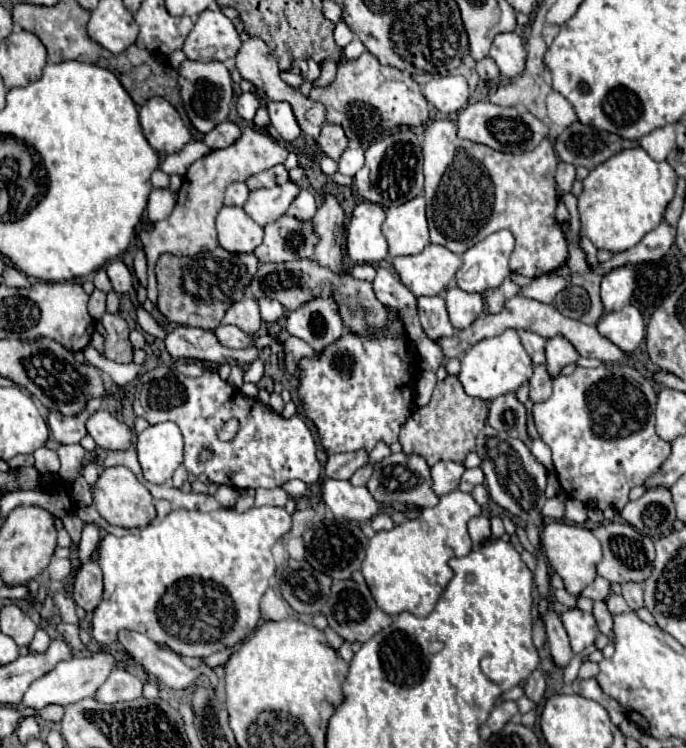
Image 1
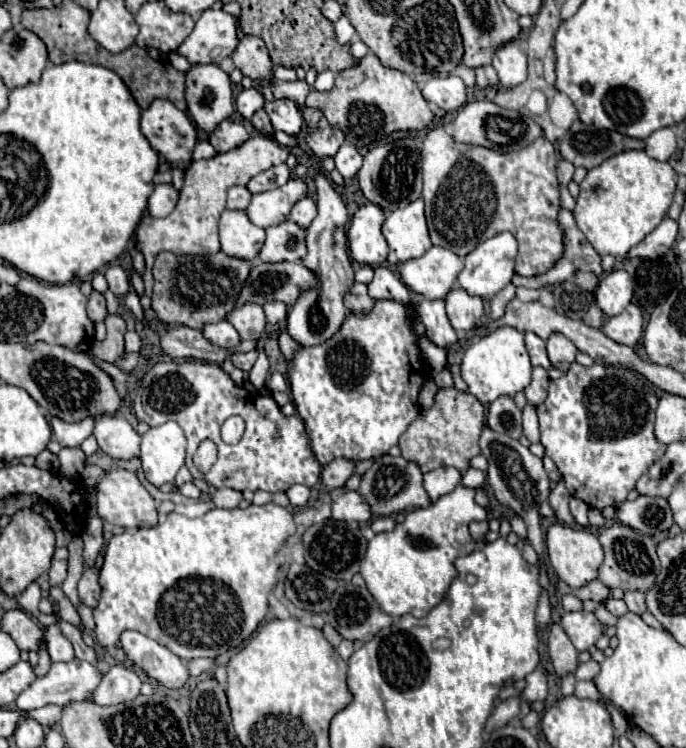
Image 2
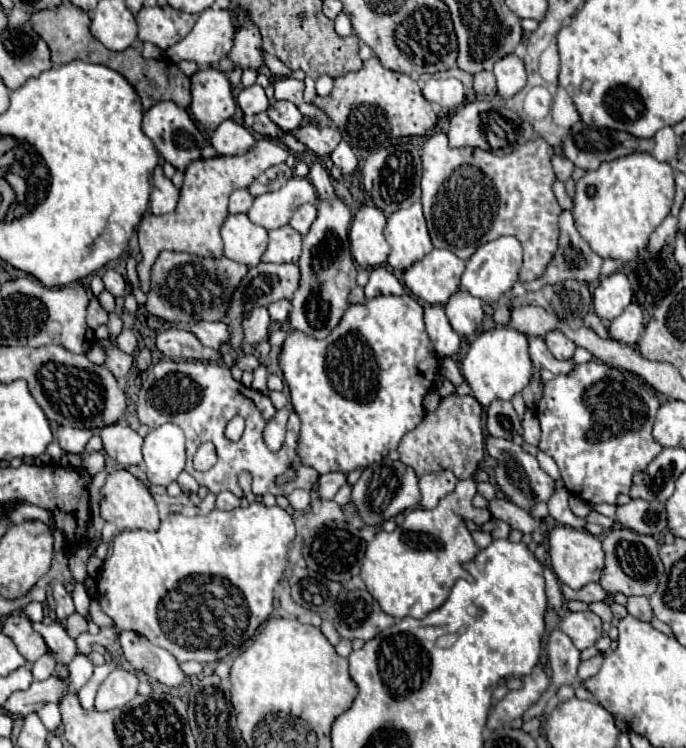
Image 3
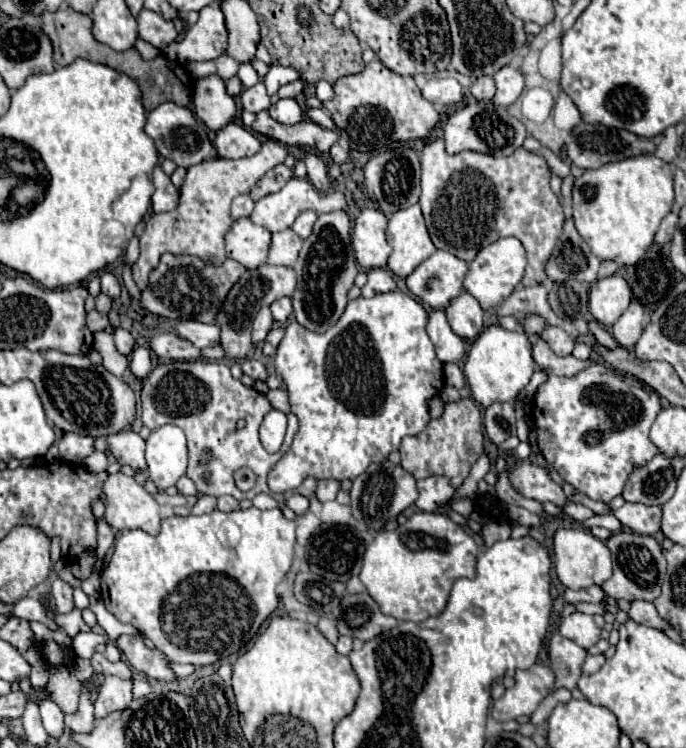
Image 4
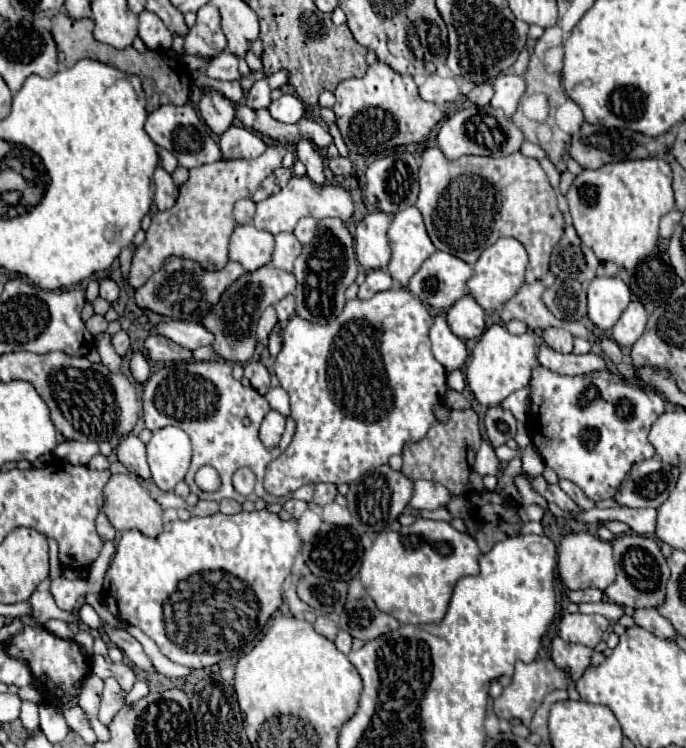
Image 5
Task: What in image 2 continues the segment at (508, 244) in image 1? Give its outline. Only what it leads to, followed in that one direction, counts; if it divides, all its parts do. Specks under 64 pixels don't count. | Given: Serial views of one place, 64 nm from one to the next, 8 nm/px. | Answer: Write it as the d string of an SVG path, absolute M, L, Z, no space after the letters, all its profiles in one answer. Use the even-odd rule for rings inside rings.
M502 232L482 244L478 244L466 258L464 258L464 270L458 276L460 286L472 294L472 296L480 296L482 300L490 300L492 296L496 296L504 286L510 284L512 276L514 276L514 260L518 256L518 242L510 232Z

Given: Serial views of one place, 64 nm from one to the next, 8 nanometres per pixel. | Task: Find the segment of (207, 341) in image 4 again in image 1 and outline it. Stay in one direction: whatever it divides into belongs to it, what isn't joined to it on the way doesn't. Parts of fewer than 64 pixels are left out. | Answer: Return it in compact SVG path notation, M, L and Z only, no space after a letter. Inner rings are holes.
M216 326L214 328L214 334L218 338L218 342L226 348L246 348L246 346L252 346L252 338L248 334L242 334L242 330L238 330L236 326Z

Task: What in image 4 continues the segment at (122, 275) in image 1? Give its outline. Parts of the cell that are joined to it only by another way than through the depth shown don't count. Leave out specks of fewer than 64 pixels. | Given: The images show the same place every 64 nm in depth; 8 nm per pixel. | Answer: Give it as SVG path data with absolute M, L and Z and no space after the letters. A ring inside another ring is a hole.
M106 272L100 280L102 280L102 294L110 296L112 300L120 296L120 284L118 284L118 280L116 280L114 274L108 274L108 272Z

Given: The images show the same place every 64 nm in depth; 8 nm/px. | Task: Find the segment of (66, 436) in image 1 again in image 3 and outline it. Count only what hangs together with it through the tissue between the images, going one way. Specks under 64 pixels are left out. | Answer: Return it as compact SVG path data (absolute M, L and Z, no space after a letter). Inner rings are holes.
M58 428L58 444L68 454L84 454L84 448L88 440L92 438L90 430L78 430L78 428Z

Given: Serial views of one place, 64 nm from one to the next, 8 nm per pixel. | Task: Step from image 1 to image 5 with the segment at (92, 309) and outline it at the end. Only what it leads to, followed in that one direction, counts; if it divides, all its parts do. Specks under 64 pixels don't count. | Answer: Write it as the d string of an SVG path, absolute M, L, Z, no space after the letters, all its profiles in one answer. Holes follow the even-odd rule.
M94 314L88 322L86 322L86 328L88 328L88 332L92 334L92 336L96 336L96 334L102 334L102 332L106 332L106 328L108 328L108 322L104 320L104 316L98 316L98 314Z

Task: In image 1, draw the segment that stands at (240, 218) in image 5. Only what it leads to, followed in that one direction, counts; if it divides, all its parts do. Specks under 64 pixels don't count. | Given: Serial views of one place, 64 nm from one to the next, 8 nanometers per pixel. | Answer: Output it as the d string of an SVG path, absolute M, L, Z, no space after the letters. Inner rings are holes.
M234 182L226 188L226 206L244 206L248 200L250 190L246 188L244 182Z

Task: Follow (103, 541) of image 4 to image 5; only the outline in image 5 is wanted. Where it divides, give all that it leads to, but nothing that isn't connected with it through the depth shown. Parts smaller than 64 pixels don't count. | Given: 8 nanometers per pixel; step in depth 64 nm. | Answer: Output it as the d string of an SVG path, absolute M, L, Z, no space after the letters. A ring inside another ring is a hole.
M104 512L98 514L98 518L96 518L96 528L98 528L98 534L100 534L100 538L102 538L104 542L106 542L106 540L114 540L116 530L114 530L114 526L108 522L108 518L106 518Z

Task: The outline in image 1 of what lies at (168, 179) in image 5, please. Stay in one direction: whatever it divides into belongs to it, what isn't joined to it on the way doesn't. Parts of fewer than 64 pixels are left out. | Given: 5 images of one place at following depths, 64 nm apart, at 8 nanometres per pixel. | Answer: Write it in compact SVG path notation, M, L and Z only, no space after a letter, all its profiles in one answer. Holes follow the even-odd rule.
M154 188L148 198L148 218L152 222L164 220L170 216L176 204L176 194L170 192L168 188Z

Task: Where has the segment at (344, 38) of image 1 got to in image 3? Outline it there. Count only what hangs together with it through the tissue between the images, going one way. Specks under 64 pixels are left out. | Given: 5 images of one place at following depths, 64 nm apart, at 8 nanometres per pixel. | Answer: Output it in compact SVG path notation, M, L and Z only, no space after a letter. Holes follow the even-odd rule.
M340 12L340 14L336 16L334 24L336 24L336 32L338 32L340 36L350 36L350 34L352 34L352 26L350 26L350 18L348 18L348 16L344 14L344 12Z

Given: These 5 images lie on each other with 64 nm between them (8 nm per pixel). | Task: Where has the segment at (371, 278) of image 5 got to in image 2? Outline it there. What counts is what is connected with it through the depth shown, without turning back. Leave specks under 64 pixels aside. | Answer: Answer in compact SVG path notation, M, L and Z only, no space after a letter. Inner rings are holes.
M376 266L374 268L374 278L368 284L368 296L374 300L398 300L410 306L412 296L406 288L406 284L386 266Z

